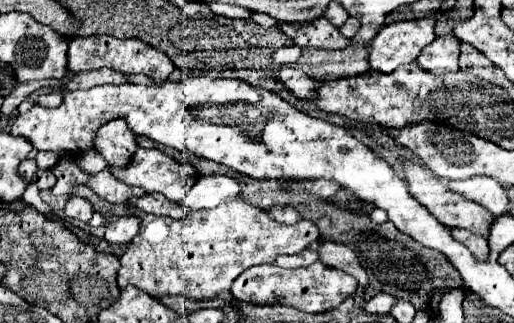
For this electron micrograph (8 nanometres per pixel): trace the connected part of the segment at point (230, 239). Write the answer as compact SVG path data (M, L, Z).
M239 196L229 198L227 202L219 204L217 208L211 208L211 210L193 210L183 220L145 216L139 210L135 210L135 216L141 218L141 230L120 258L121 267L117 282L119 282L119 288L133 284L151 296L179 296L179 294L183 294L193 300L215 298L217 294L229 290L231 282L247 268L259 266L259 264L273 264L279 254L299 254L313 240L319 240L319 230L313 222L301 220L293 226L279 224L273 218L269 218L269 214L265 210L247 204Z

